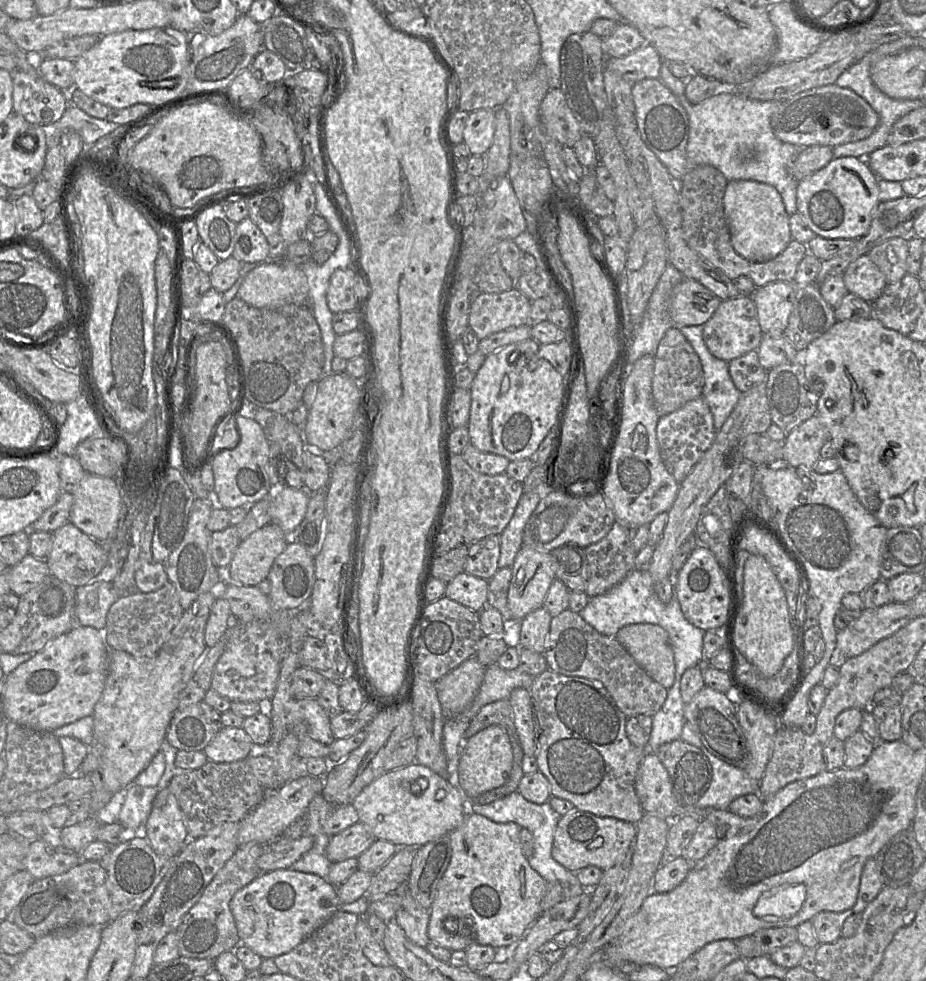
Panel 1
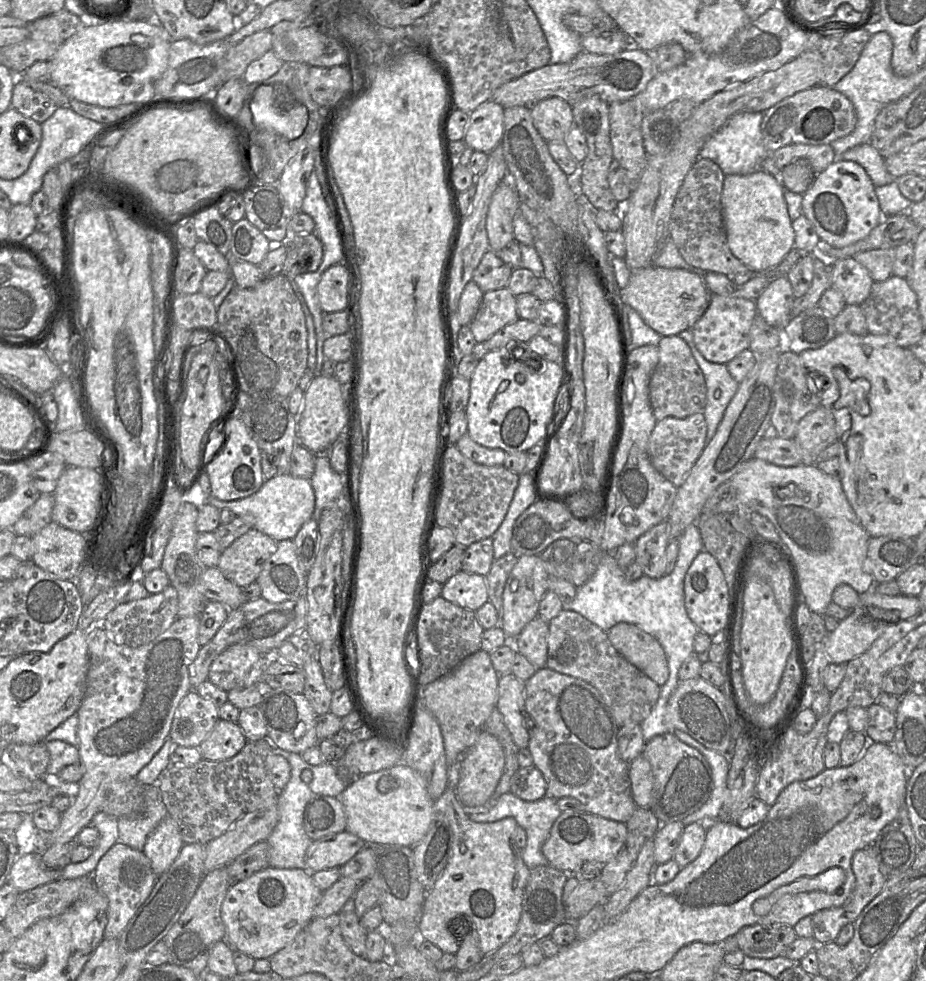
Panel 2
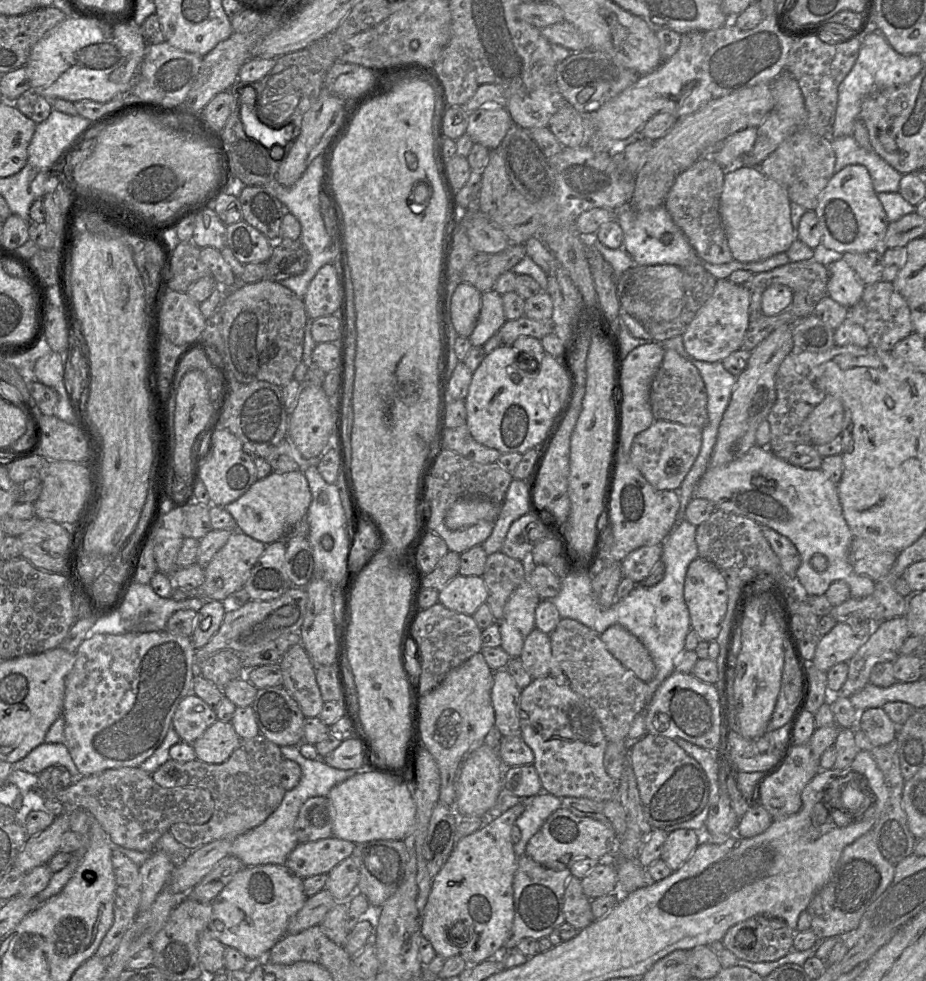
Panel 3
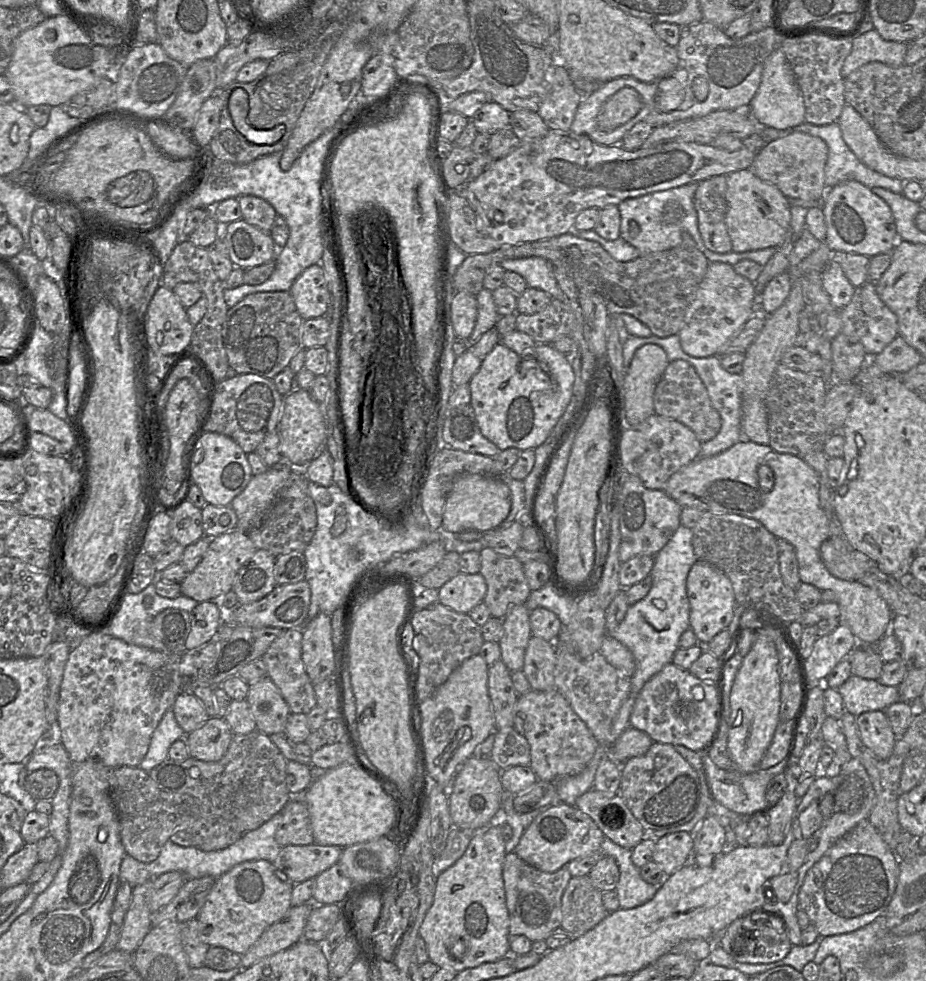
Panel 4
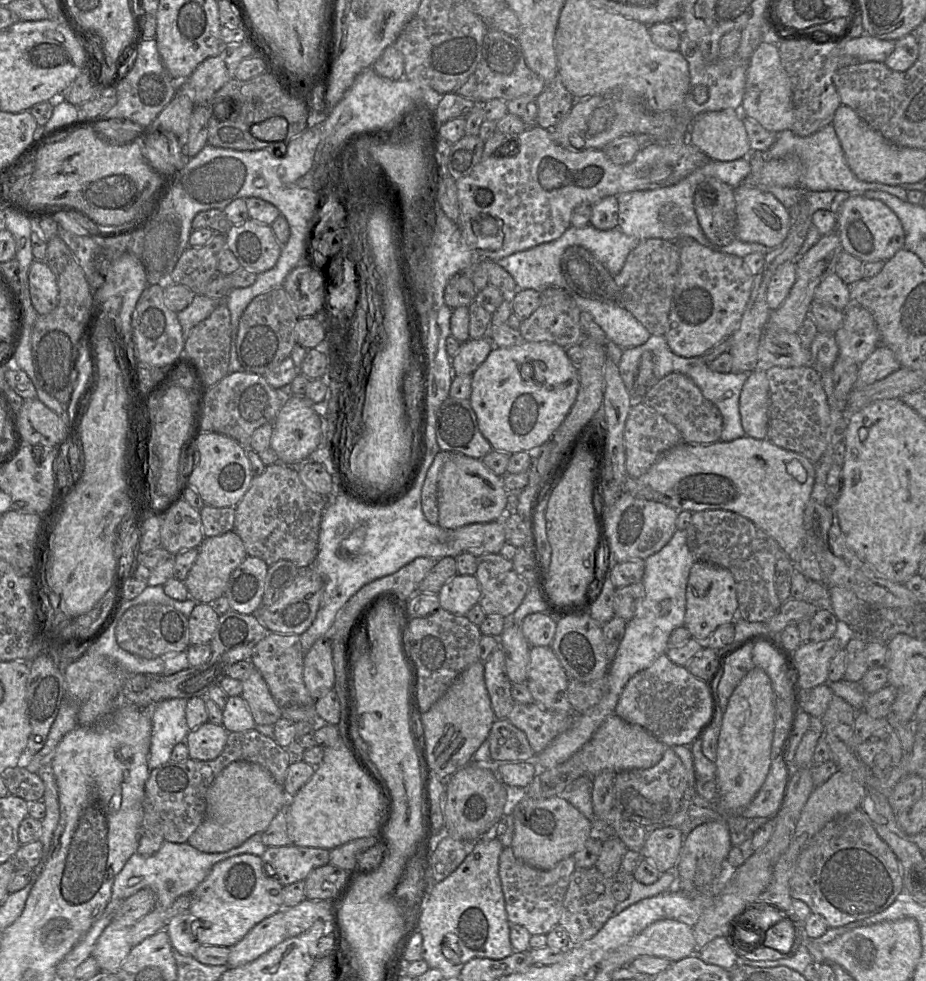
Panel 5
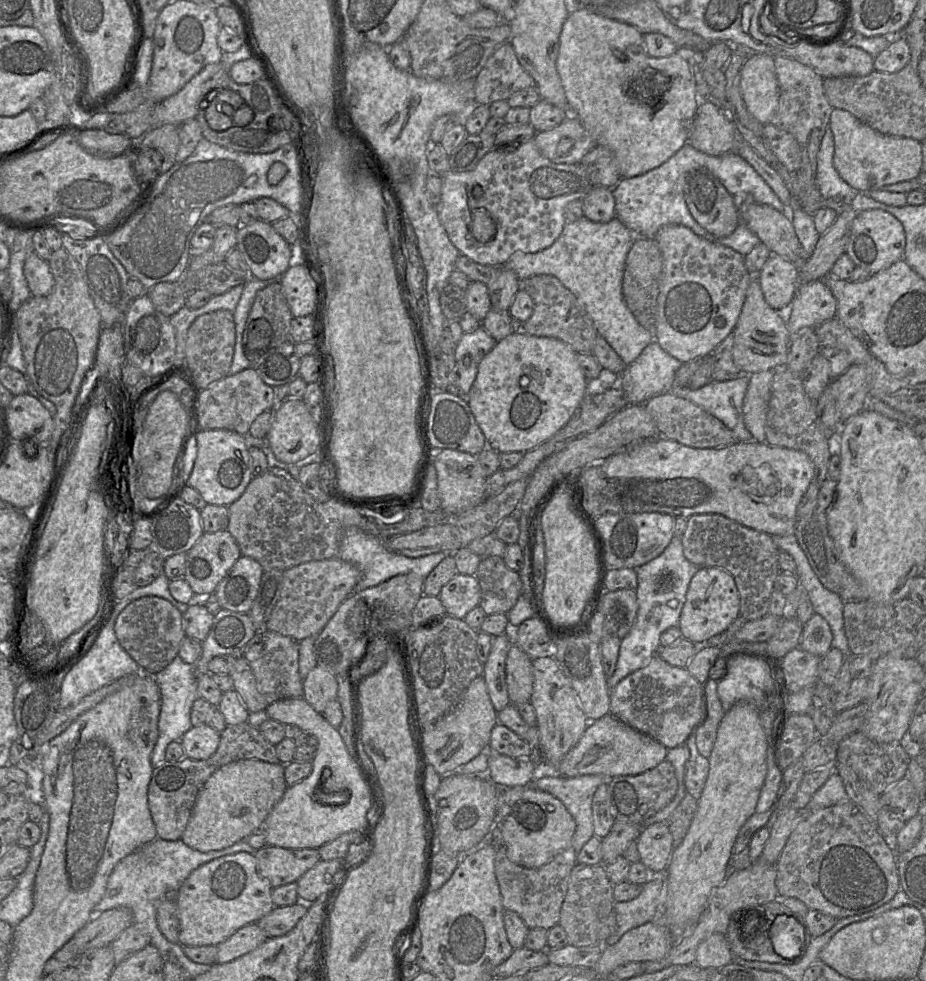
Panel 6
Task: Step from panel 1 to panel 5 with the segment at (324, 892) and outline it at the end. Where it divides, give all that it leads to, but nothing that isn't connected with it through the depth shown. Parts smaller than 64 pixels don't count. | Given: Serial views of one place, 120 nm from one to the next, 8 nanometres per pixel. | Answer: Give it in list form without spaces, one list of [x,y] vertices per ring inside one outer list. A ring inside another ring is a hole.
[[[241,854],[237,856],[230,857],[226,860],[223,860],[221,862],[216,863],[209,875],[206,877],[206,879],[200,883],[197,888],[190,894],[191,896],[191,902],[189,907],[189,913],[196,917],[197,920],[193,921],[193,930],[196,928],[196,924],[201,923],[201,927],[195,931],[195,937],[197,941],[201,945],[214,945],[214,946],[224,946],[224,947],[232,947],[236,943],[238,943],[240,940],[244,938],[244,936],[258,923],[260,923],[265,918],[268,918],[281,909],[283,909],[283,902],[282,902],[282,889],[283,886],[276,880],[269,876],[267,876],[264,873],[263,870],[263,861],[261,857],[253,855],[253,854]]]

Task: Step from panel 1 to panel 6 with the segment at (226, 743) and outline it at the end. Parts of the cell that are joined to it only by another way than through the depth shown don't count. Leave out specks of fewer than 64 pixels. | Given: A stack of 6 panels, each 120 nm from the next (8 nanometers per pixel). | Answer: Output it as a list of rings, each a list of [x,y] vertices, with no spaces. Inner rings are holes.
[[[206,723],[192,726],[179,740],[184,755],[192,760],[207,760],[217,751],[221,733]]]

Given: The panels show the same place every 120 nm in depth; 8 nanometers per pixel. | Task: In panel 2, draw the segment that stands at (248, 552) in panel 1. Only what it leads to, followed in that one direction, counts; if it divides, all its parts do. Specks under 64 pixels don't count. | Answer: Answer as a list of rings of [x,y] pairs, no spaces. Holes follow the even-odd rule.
[[[251,528],[221,552],[217,568],[243,588],[256,581],[263,565],[277,550],[277,541]]]

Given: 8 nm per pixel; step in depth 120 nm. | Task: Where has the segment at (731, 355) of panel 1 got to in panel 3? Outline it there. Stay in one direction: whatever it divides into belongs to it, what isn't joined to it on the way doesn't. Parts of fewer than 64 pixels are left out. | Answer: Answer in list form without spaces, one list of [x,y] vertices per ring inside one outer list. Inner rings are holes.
[[[719,279],[711,297],[698,310],[682,334],[685,350],[695,359],[705,362],[722,362],[731,353],[741,349],[750,321],[751,291],[729,279]]]

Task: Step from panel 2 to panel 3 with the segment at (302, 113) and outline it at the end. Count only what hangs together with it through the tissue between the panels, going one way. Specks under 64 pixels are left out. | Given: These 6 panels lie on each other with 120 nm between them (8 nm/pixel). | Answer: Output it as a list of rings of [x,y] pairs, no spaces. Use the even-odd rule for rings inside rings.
[[[248,86],[240,90],[240,118],[247,136],[268,149],[284,147],[292,138],[295,126],[291,123],[275,129],[263,124],[256,114],[256,91]]]

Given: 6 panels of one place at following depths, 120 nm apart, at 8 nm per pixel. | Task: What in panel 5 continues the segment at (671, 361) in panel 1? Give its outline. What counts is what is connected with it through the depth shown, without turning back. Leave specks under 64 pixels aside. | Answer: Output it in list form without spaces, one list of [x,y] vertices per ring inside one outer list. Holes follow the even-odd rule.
[[[678,372],[667,374],[636,400],[641,400],[673,424],[681,433],[683,442],[711,444],[720,440],[723,430],[720,410],[705,398],[692,379],[684,374]]]

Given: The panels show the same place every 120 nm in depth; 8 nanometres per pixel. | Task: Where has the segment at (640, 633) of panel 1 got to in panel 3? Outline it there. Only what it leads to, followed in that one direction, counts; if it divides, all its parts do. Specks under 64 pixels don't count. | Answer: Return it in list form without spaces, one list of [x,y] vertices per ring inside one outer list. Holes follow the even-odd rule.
[[[620,624],[608,627],[600,634],[608,651],[645,683],[656,675],[656,666],[642,642]]]

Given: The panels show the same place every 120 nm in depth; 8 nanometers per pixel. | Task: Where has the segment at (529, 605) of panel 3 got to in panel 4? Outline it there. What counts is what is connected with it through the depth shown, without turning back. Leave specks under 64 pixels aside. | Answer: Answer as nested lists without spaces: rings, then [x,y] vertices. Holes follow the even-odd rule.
[[[519,604],[503,619],[503,636],[499,641],[501,660],[511,672],[523,669],[525,651],[532,636],[530,612],[525,604]]]

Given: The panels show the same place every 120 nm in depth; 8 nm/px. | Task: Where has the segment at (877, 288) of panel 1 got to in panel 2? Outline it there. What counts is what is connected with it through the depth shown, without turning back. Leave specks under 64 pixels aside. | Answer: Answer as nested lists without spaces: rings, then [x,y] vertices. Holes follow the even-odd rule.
[[[854,257],[834,259],[835,287],[846,304],[861,305],[870,295],[873,284],[868,270]]]

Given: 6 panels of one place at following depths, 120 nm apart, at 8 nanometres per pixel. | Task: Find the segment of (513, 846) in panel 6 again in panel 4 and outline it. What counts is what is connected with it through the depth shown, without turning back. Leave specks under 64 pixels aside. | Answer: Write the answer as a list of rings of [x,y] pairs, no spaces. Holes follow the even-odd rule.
[[[559,802],[540,813],[520,838],[514,852],[526,863],[544,872],[556,872],[569,862],[589,855],[601,855],[604,833],[575,805]]]

